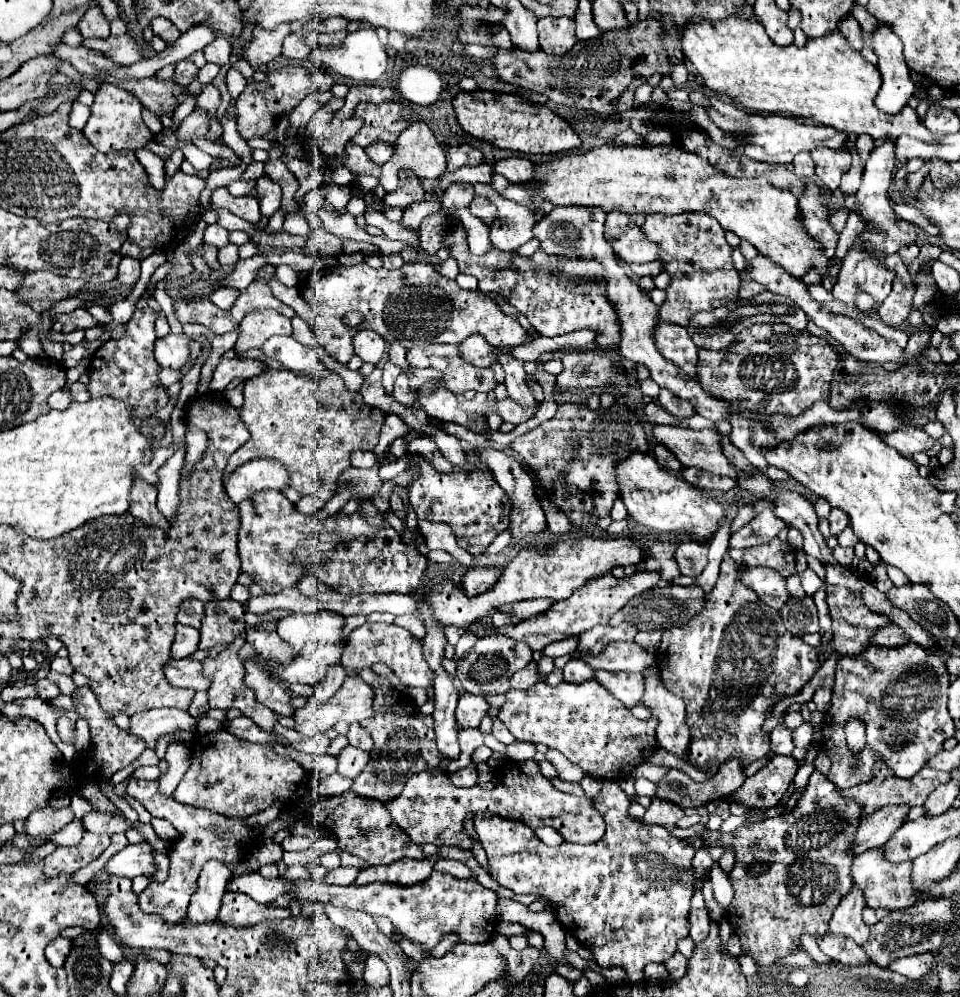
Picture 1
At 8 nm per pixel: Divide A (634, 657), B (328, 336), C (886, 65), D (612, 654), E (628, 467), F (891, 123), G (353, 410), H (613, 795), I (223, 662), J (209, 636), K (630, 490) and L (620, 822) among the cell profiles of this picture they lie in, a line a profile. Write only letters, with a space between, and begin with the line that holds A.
A D
B
C
E K
F
G
H L
I
J

